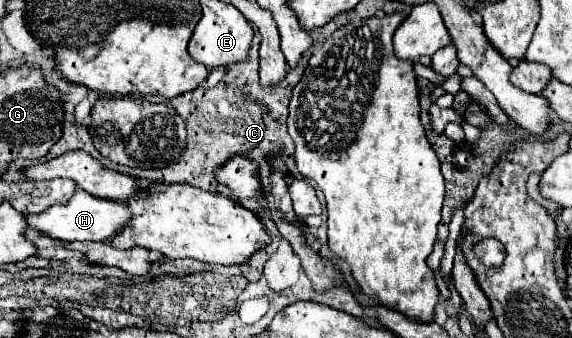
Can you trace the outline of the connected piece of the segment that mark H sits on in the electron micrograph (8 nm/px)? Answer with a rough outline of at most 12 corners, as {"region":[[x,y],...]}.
{"region":[[76,189],[68,203],[26,215],[68,241],[106,241],[128,223],[124,203]]}

